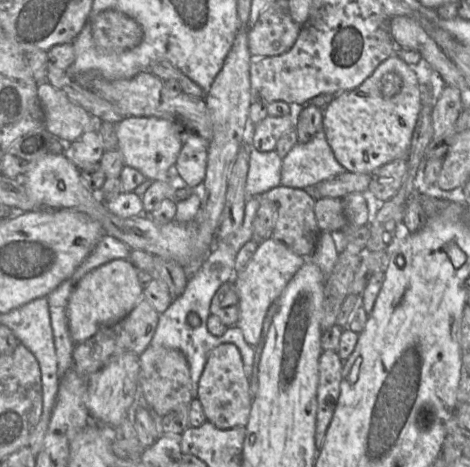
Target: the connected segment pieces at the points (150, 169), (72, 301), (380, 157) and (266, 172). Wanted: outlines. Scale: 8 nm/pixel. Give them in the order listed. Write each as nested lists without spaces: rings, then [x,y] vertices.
[[[125,117],[115,123],[118,138],[117,148],[121,151],[124,164],[140,171],[148,180],[168,178],[183,145],[174,125],[158,117]]]
[[[115,259],[83,276],[74,287],[67,305],[69,332],[73,342],[81,343],[104,327],[125,318],[143,297],[136,267],[128,259]]]
[[[392,54],[361,85],[340,93],[326,106],[323,130],[335,158],[347,172],[372,174],[387,163],[407,157],[420,109],[421,89],[414,69]]]
[[[250,148],[245,184],[248,197],[259,196],[281,185],[282,159],[275,150],[260,152]]]

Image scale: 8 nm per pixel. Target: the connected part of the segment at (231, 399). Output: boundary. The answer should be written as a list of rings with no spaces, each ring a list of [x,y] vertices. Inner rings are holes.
[[[223,343],[209,352],[198,383],[198,399],[207,421],[218,429],[246,426],[253,399],[250,379],[244,372],[242,356],[235,344]]]

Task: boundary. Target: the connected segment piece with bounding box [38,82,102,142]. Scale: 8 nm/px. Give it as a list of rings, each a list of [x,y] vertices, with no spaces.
[[[48,82],[39,83],[38,99],[45,115],[45,128],[60,140],[73,142],[87,131],[99,131],[99,118],[71,101]]]

